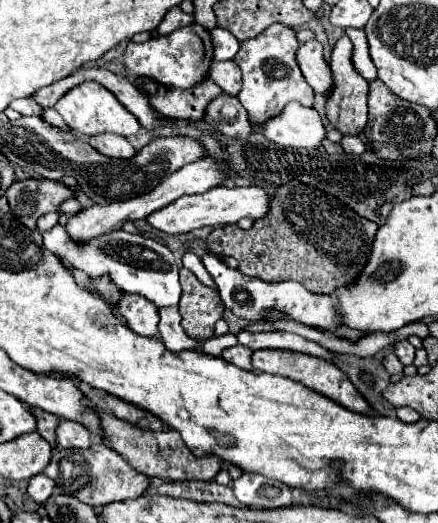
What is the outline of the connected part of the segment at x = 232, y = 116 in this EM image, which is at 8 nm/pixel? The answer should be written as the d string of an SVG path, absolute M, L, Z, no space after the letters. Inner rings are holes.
M221 93L207 105L203 119L227 137L237 135L237 139L243 139L253 131L245 109L239 105L239 99L227 93Z

